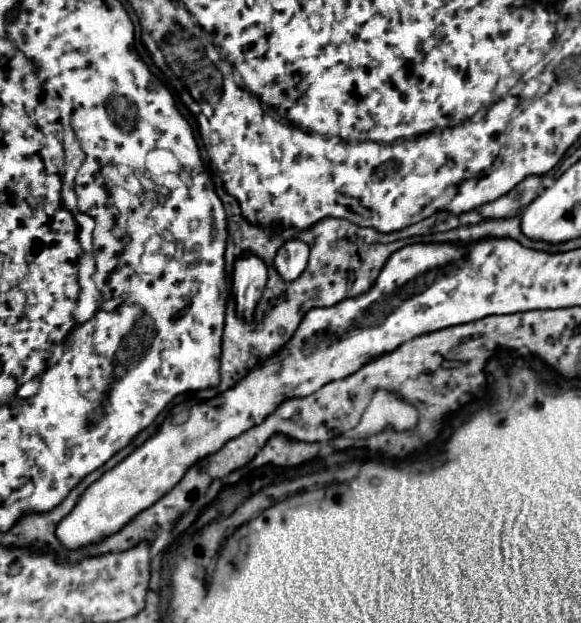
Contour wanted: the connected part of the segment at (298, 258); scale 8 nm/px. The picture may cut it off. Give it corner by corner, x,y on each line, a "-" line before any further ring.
287,240
275,256
275,268
283,280
291,282
297,276
301,276
301,272
307,266
307,260
309,260
307,244
303,244
303,240

